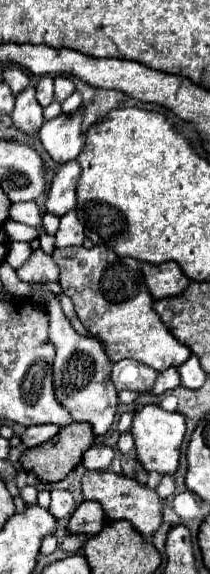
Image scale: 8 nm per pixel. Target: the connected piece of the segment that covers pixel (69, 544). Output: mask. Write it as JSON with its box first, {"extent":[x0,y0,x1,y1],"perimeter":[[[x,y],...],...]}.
{"extent":[61,534,89,552],"perimeter":[[[69,534],[69,536],[61,542],[61,550],[65,550],[65,552],[75,552],[75,550],[79,550],[79,548],[87,542],[87,538],[89,538],[89,536],[85,536],[85,534]]]}

